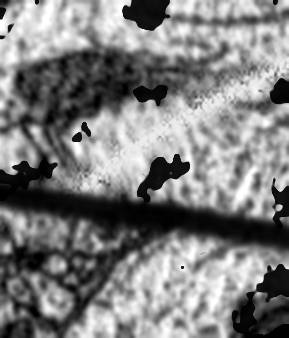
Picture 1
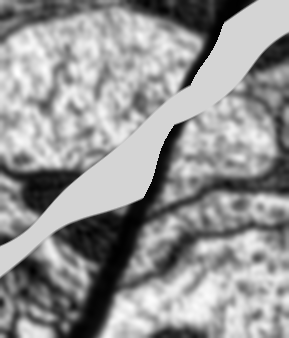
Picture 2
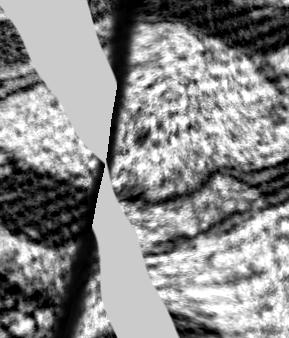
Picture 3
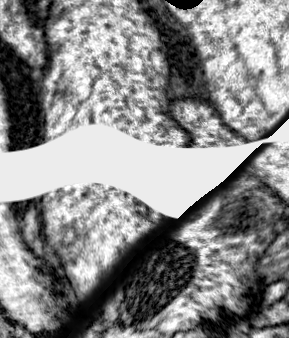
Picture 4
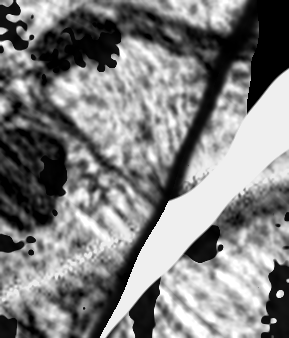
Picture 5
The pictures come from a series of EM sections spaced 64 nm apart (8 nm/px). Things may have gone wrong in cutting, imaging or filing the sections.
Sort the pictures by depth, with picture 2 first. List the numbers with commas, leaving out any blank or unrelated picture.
2, 3, 4, 5, 1

